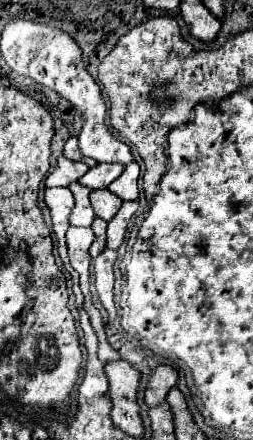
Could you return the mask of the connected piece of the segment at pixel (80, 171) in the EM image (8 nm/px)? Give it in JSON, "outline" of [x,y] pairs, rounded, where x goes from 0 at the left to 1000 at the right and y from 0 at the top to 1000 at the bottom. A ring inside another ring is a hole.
{"outline":[[[233,355],[217,386],[178,409],[178,423],[194,423],[194,427],[202,423],[273,423],[273,418],[304,414],[344,386],[352,386],[344,373],[289,368],[289,364],[265,364],[257,355]]]}

